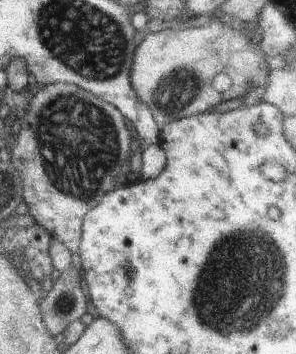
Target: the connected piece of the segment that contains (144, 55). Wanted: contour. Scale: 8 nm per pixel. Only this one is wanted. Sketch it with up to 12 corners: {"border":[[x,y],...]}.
{"border":[[231,21],[149,32],[130,81],[162,127],[268,83]]}

